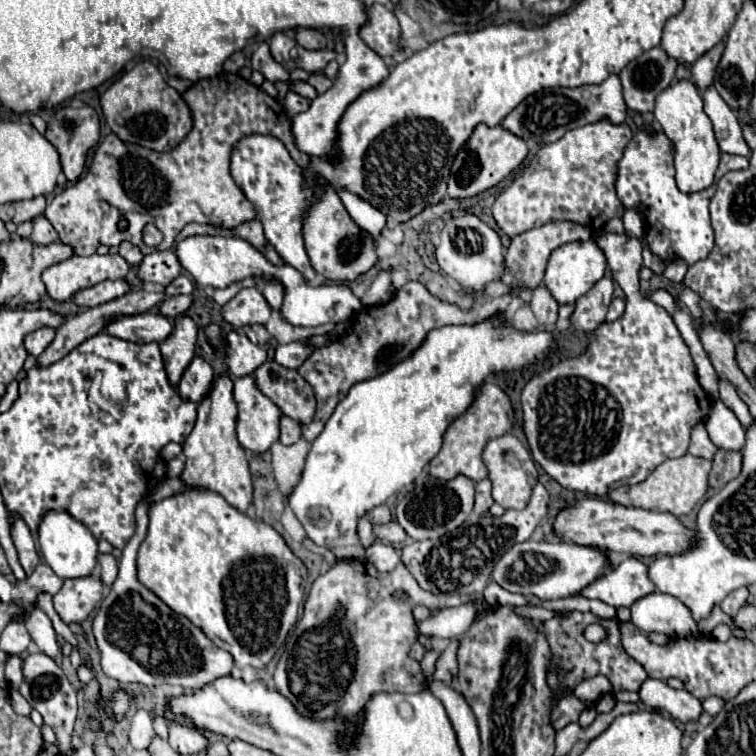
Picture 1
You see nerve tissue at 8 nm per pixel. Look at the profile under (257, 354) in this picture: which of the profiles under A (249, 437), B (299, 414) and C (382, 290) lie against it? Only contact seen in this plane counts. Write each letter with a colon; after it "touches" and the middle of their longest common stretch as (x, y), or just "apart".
A: touches (241, 376)
B: touches (258, 366)
C: apart

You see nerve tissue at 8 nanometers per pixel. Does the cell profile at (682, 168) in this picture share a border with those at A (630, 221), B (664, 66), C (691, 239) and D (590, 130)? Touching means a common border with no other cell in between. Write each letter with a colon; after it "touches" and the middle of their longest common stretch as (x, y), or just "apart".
A: apart
B: touches (657, 95)
C: touches (675, 169)
D: apart

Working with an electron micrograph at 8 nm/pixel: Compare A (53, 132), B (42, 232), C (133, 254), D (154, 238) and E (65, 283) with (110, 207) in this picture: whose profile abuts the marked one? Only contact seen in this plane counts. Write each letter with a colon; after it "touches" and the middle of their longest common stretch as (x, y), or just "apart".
A: touches (79, 176)
B: touches (52, 226)
C: touches (133, 244)
D: touches (158, 229)
E: touches (84, 255)

